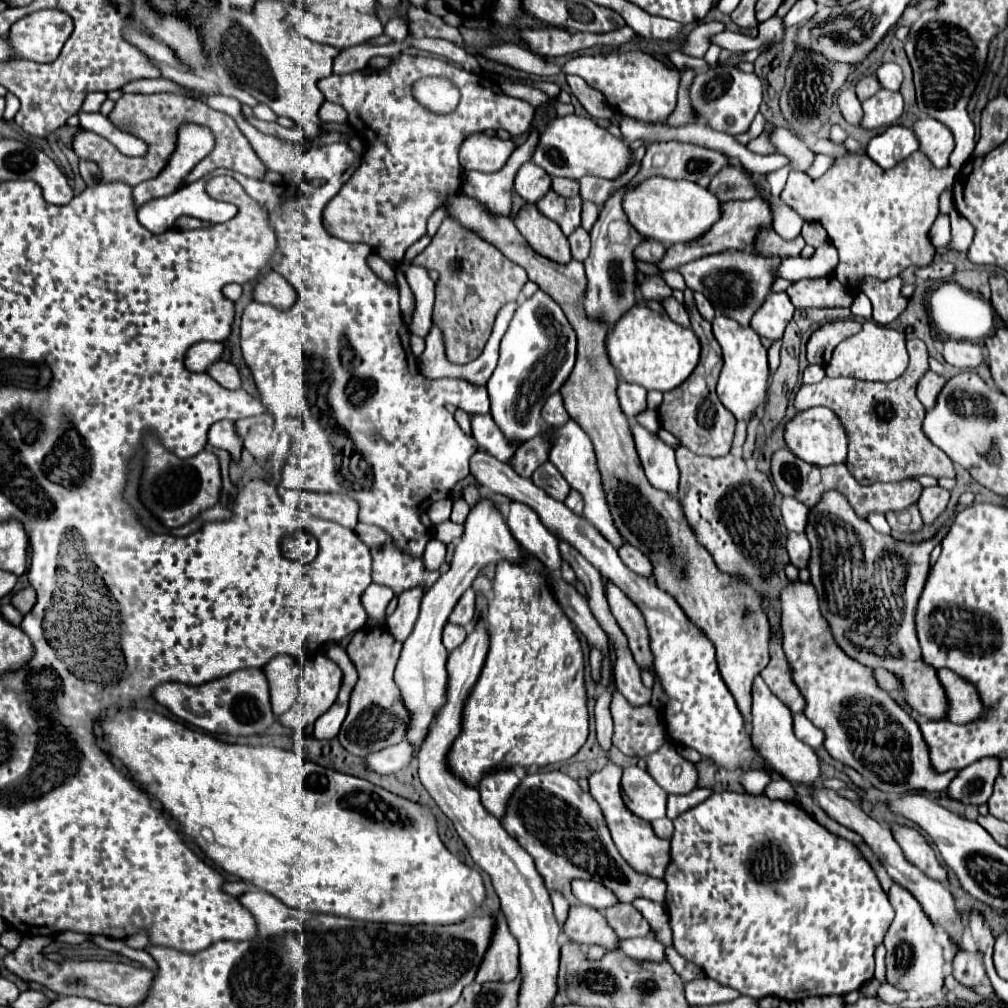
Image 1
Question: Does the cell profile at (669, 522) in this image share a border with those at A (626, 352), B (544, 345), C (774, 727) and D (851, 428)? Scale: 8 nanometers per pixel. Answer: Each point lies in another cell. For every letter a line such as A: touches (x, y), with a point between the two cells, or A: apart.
A: touches (608, 357)
B: touches (570, 326)
C: touches (751, 699)
D: apart

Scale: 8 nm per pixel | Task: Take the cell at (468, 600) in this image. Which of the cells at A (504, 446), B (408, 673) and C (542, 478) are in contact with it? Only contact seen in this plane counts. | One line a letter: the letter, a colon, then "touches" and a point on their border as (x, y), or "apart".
A: apart
B: touches (456, 602)
C: apart

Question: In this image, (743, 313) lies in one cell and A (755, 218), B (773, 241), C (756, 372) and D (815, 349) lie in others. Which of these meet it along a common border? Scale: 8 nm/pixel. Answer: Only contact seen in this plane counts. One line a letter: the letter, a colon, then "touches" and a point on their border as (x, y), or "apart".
A: touches (713, 254)
B: touches (765, 255)
C: touches (732, 318)
D: apart

